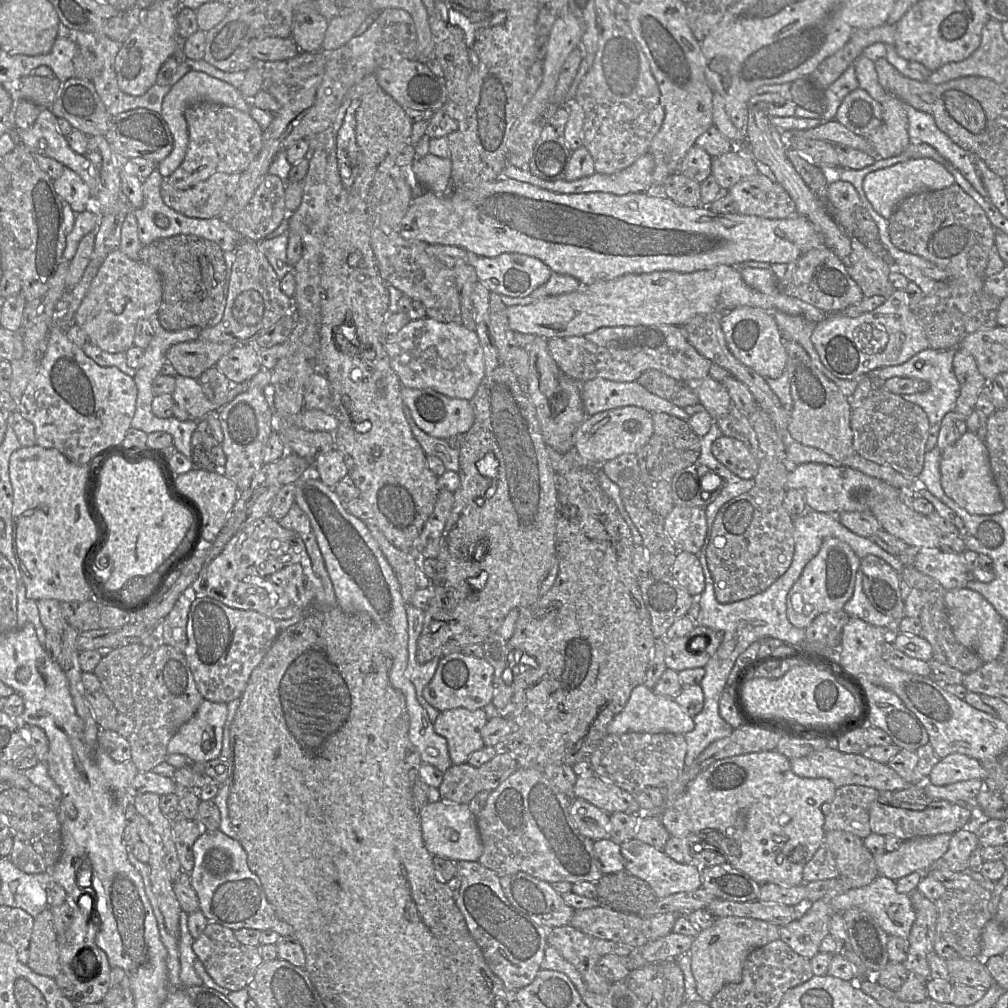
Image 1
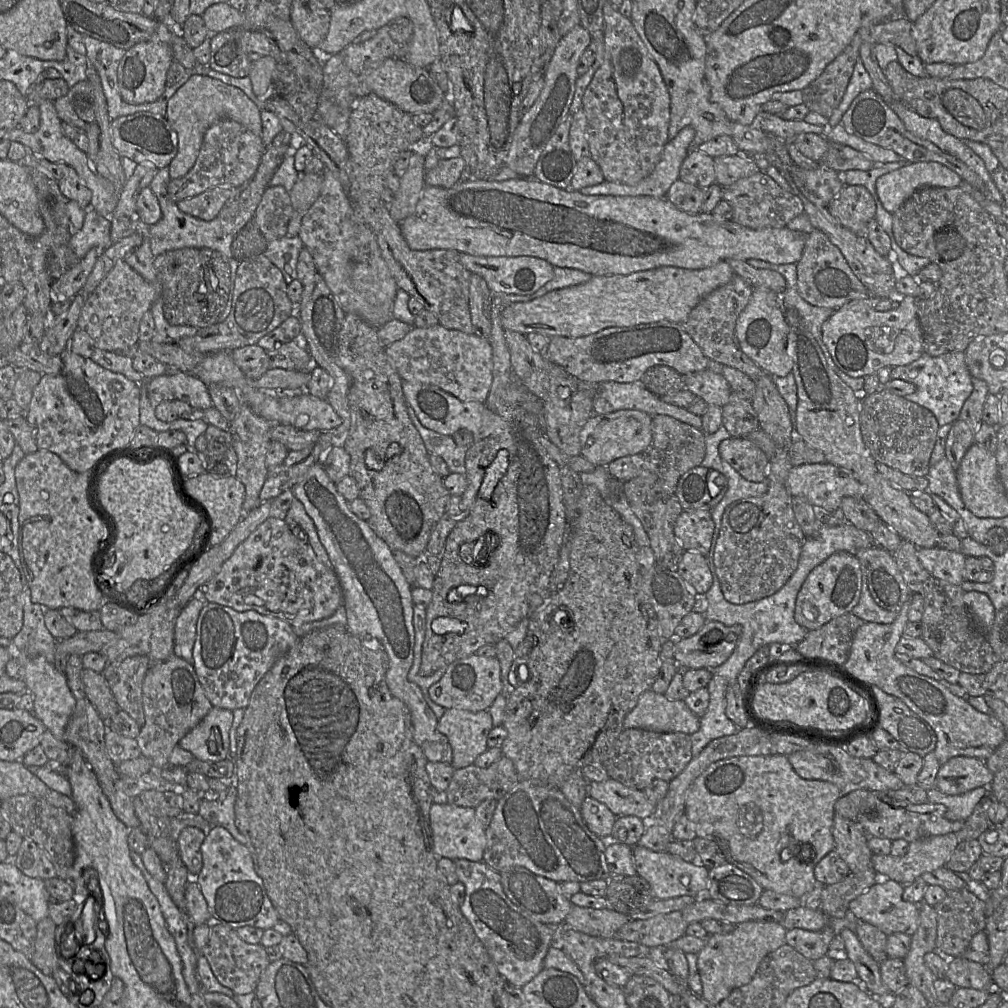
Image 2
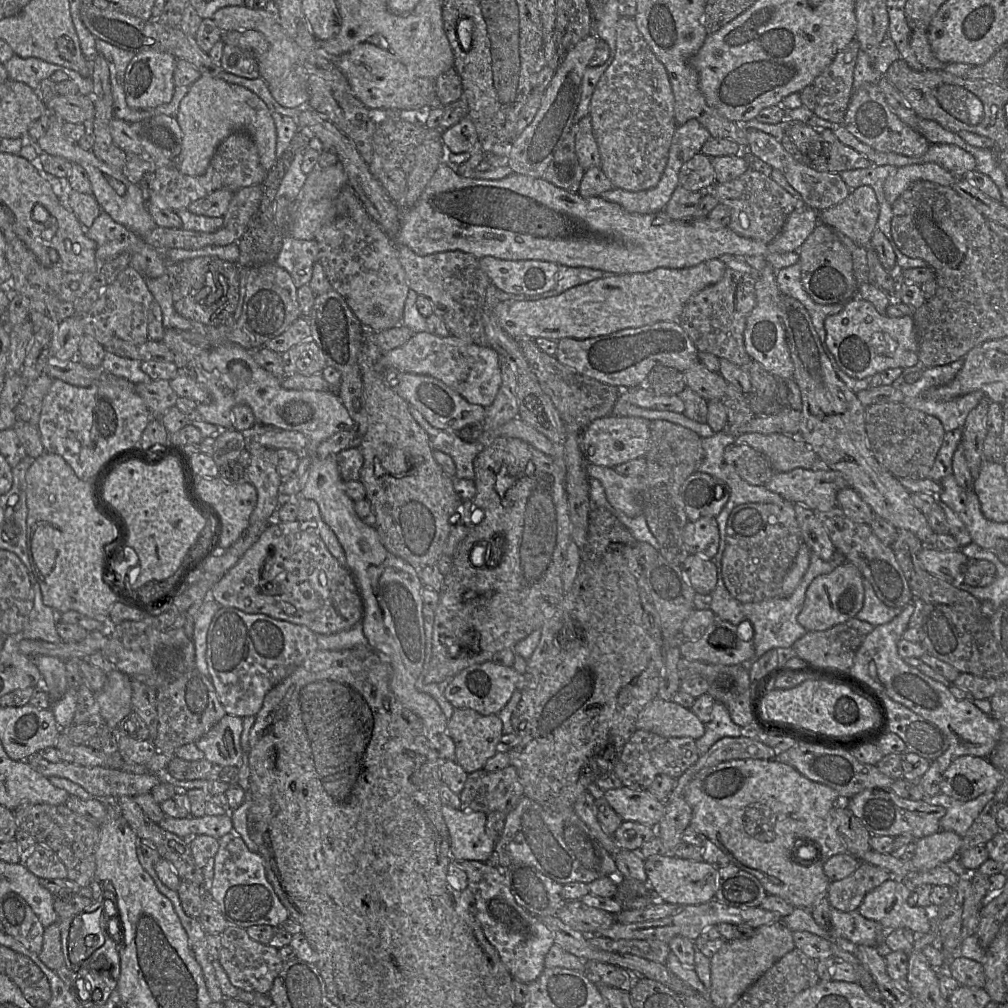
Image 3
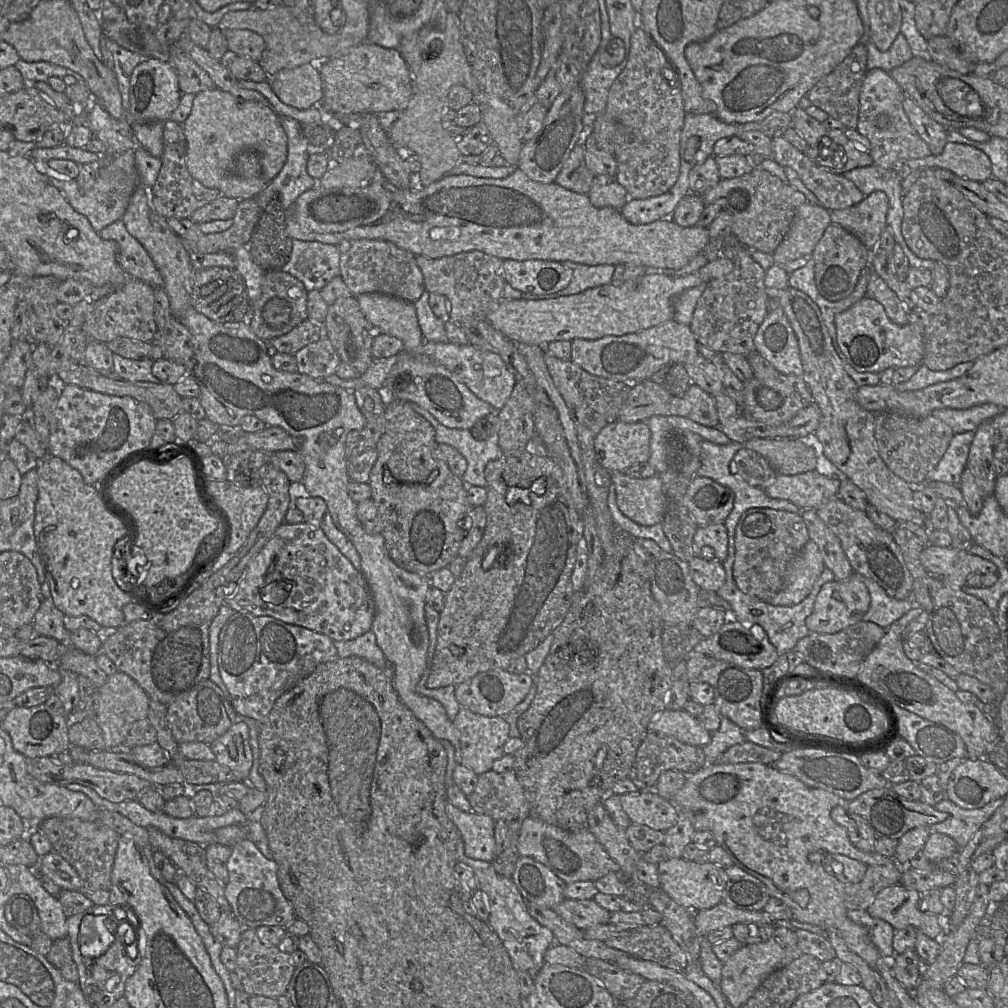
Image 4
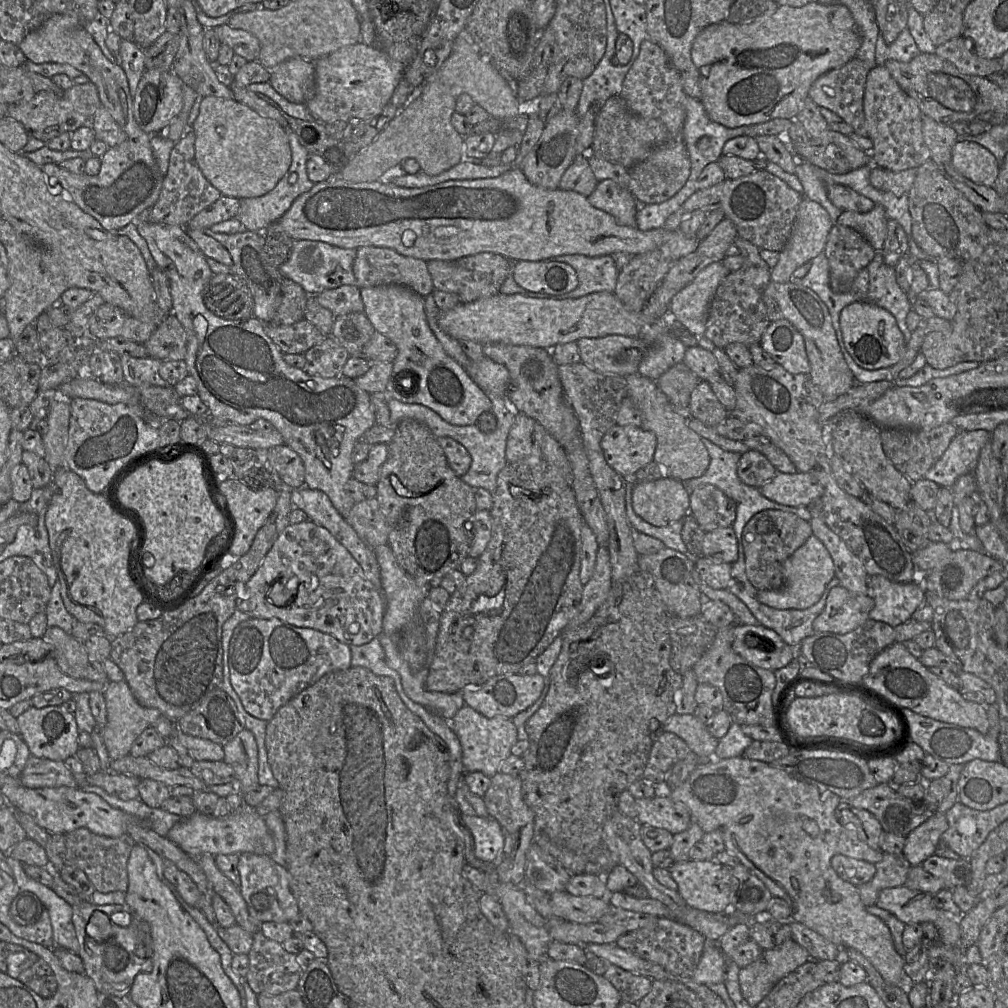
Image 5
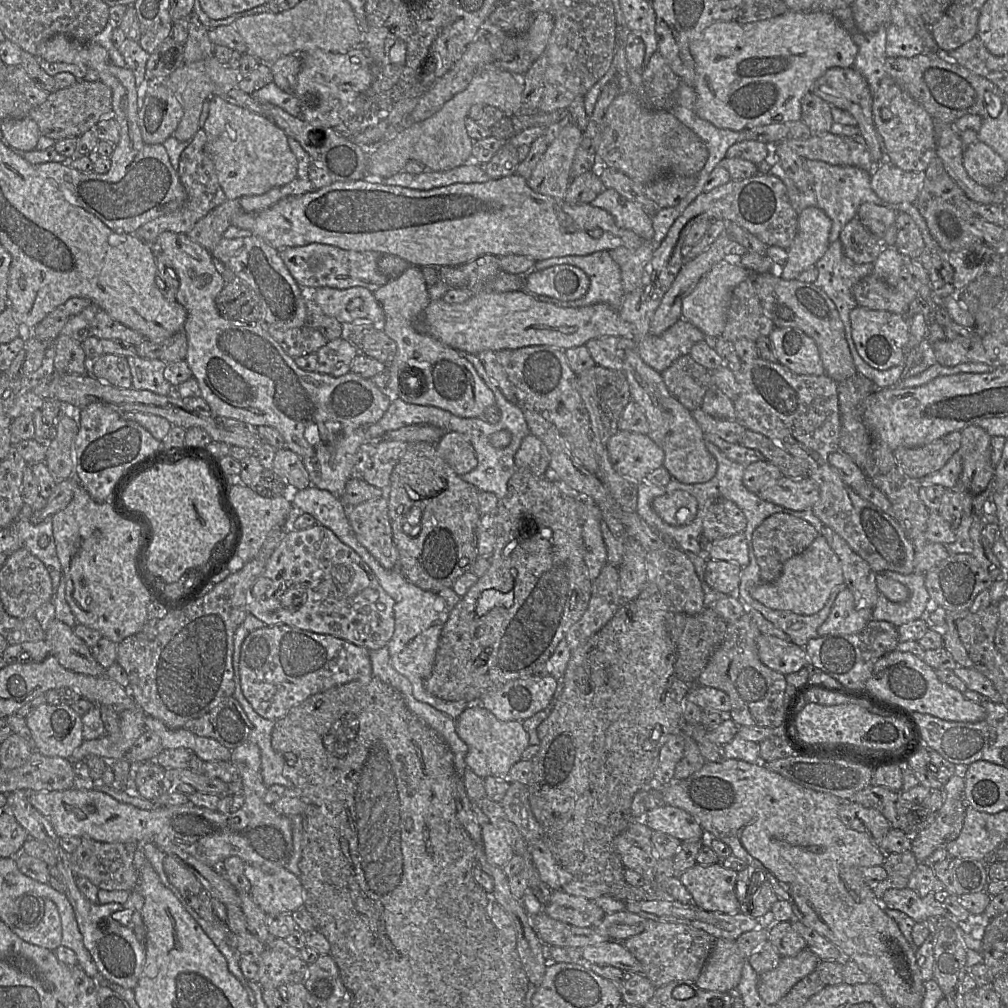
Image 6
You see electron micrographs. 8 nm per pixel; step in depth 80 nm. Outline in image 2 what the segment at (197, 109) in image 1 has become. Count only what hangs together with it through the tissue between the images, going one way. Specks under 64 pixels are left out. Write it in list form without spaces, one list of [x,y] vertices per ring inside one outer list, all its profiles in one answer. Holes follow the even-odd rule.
[[[221,119],[205,132],[202,146],[192,169],[183,177],[170,179],[168,197],[175,203],[195,197],[211,188],[222,185],[240,187],[256,173],[265,151],[262,137],[255,135],[239,122]]]

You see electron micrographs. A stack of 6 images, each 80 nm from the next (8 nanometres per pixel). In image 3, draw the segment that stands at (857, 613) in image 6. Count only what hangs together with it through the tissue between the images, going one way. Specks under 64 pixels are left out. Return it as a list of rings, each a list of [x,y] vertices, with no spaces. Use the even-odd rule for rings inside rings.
[[[841,561],[832,572],[817,576],[806,591],[798,622],[807,631],[824,631],[843,623],[862,609],[864,604],[864,577],[856,566]]]

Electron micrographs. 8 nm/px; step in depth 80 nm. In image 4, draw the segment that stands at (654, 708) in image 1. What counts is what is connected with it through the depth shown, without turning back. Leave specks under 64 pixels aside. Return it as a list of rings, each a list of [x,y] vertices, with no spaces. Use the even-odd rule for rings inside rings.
[[[665,709],[653,716],[648,732],[658,732],[677,740],[703,748],[711,741],[711,734],[698,718],[685,710]]]

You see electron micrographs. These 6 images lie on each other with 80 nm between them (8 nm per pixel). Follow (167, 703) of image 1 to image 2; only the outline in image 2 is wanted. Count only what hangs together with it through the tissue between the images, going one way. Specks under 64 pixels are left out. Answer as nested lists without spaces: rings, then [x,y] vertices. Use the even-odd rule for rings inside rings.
[[[175,654],[165,661],[153,662],[149,668],[142,684],[142,704],[145,721],[136,741],[141,756],[151,760],[155,770],[169,763],[172,750],[213,707],[192,664]]]

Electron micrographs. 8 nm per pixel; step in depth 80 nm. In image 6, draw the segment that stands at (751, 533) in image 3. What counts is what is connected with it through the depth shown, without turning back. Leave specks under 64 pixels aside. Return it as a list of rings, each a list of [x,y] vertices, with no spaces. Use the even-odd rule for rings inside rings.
[[[775,513],[767,517],[753,531],[751,540],[762,583],[777,580],[785,562],[807,549],[819,535],[819,530],[802,518],[787,513]]]

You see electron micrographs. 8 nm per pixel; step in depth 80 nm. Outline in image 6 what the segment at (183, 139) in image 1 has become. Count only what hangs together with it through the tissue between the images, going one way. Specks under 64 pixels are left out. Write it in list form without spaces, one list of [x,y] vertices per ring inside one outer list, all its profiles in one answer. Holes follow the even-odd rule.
[[[212,96],[208,104],[208,117],[202,127],[207,136],[205,150],[213,160],[227,200],[261,195],[297,177],[298,163],[290,149],[288,136],[270,118],[218,96]]]

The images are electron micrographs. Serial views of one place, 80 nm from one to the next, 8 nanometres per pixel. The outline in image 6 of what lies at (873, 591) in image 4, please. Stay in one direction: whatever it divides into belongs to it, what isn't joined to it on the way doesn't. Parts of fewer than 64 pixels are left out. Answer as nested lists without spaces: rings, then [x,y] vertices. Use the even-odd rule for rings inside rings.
[[[884,571],[880,574],[904,584],[909,589],[910,596],[905,602],[896,603],[880,593],[872,611],[872,619],[887,621],[899,627],[922,618],[930,604],[924,575],[917,571],[911,574]]]

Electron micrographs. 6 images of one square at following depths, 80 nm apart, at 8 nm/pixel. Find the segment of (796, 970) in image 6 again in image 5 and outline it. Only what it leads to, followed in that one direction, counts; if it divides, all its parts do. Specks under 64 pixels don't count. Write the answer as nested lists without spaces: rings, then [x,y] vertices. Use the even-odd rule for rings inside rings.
[[[793,938],[775,949],[764,950],[757,961],[739,971],[739,985],[744,999],[755,1007],[782,978],[810,959],[808,951]]]

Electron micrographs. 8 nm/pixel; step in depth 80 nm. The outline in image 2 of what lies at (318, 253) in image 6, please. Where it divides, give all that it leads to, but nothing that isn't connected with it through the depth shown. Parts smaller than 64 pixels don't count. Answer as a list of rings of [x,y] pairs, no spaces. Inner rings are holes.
[[[285,235],[268,242],[263,255],[283,274],[286,283],[297,279],[299,254],[305,248],[298,236]]]

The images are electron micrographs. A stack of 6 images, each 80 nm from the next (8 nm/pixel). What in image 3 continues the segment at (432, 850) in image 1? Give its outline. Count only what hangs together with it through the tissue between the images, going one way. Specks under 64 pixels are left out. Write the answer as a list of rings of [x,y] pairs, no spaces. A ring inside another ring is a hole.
[[[443,805],[453,860],[489,862],[495,842],[486,832],[487,814]]]

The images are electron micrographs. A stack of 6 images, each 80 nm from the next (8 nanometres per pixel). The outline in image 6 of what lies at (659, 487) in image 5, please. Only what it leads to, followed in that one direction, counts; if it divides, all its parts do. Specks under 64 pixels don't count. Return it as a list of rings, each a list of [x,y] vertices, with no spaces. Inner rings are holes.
[[[673,490],[656,497],[652,502],[655,513],[669,525],[686,525],[698,512],[698,501],[690,493]]]

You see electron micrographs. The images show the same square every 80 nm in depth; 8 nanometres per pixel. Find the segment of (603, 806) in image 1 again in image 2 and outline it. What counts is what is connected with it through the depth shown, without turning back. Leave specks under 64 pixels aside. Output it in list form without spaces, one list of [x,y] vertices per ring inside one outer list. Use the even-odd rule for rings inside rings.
[[[611,778],[589,782],[588,796],[605,804],[616,817],[636,816],[649,821],[655,809],[643,790],[631,789]]]

